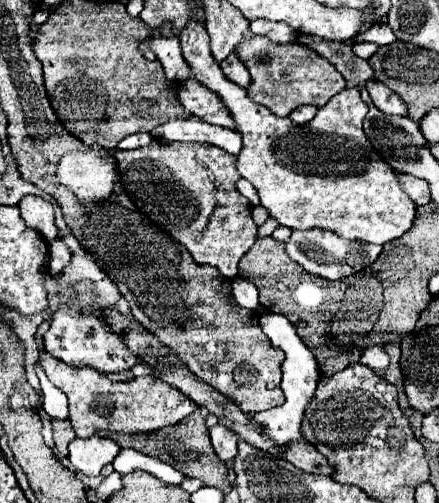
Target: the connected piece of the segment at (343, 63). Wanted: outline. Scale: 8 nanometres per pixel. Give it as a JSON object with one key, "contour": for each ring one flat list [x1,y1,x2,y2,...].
{"contour":[[316,38,308,46,336,66,336,70,344,76,348,88,350,86,364,86,368,80,374,80,370,64,366,60,354,56,348,44]]}

